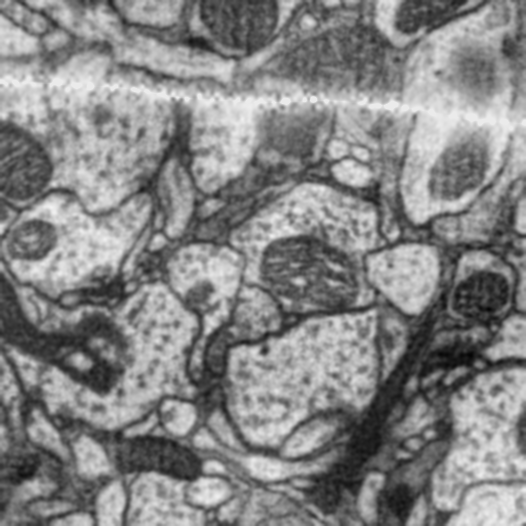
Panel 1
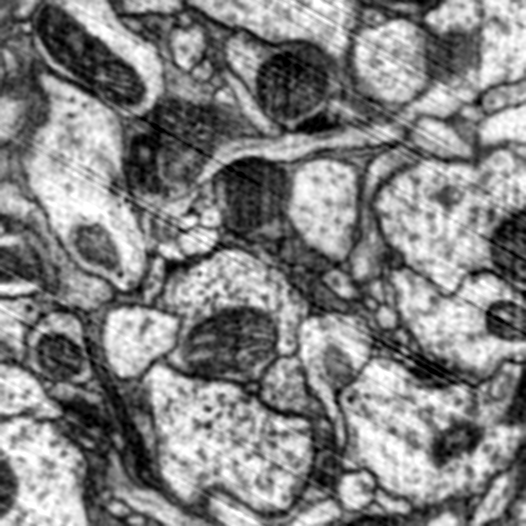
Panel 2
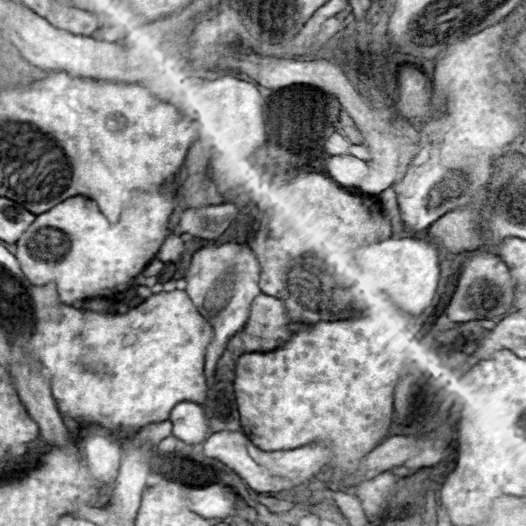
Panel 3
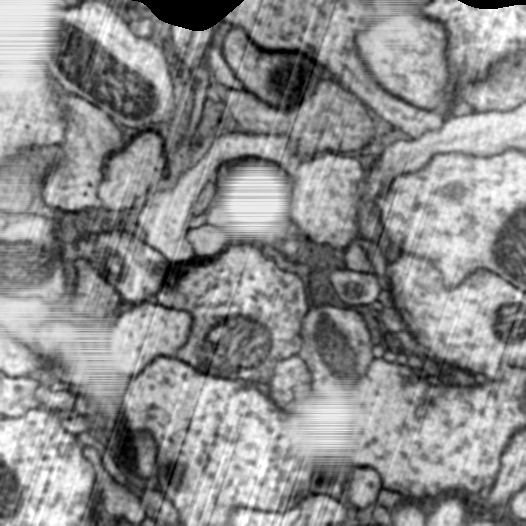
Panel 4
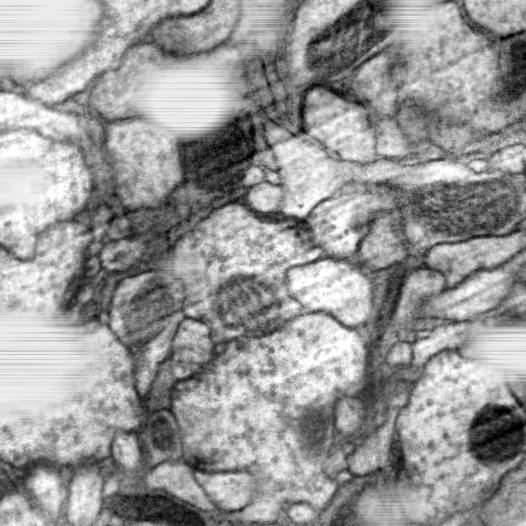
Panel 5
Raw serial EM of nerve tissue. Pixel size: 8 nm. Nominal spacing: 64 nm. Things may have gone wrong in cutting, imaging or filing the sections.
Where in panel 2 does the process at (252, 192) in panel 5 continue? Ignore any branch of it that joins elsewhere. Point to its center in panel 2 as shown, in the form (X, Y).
(201, 241)

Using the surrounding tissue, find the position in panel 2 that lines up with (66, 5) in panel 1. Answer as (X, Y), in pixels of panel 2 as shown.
(466, 87)

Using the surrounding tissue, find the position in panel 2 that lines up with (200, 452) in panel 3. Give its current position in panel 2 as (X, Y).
(344, 517)

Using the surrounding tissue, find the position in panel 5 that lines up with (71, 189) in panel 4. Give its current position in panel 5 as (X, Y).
(400, 137)

